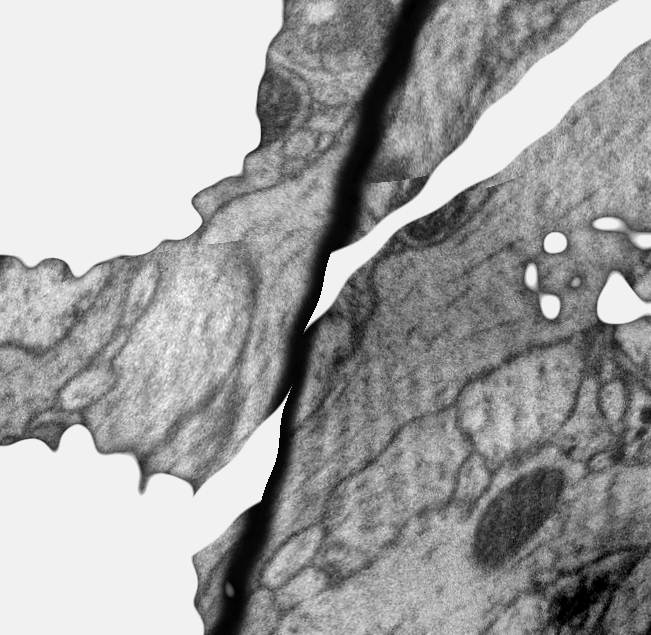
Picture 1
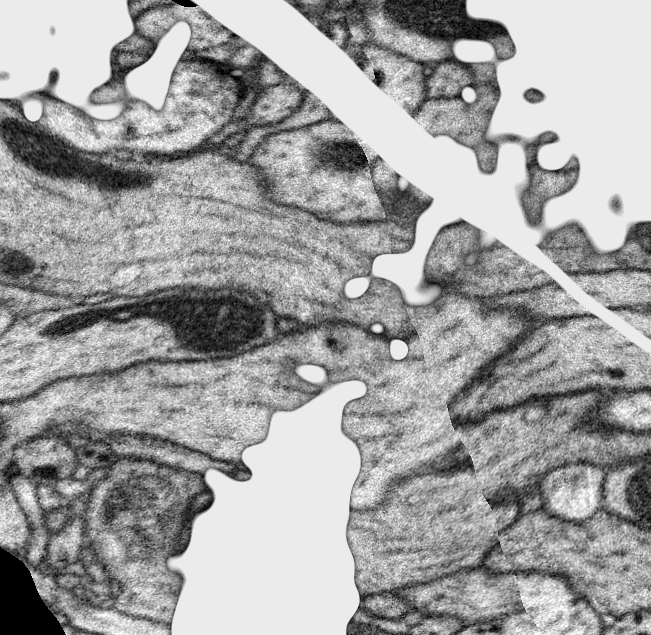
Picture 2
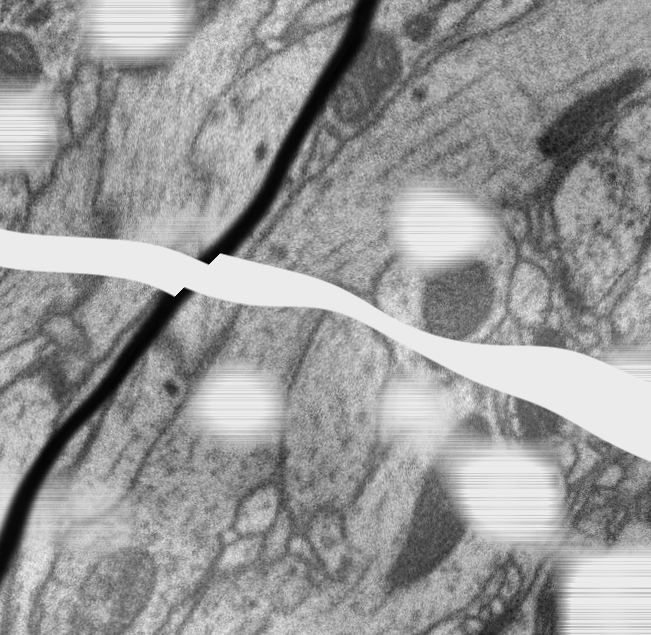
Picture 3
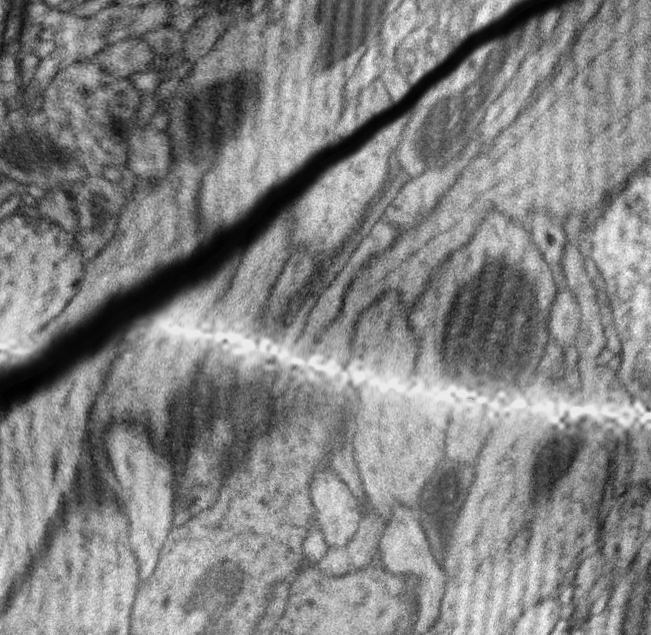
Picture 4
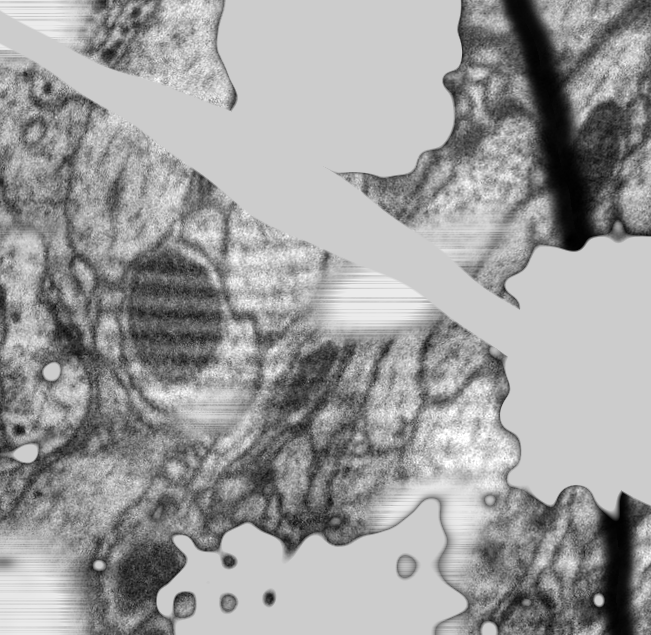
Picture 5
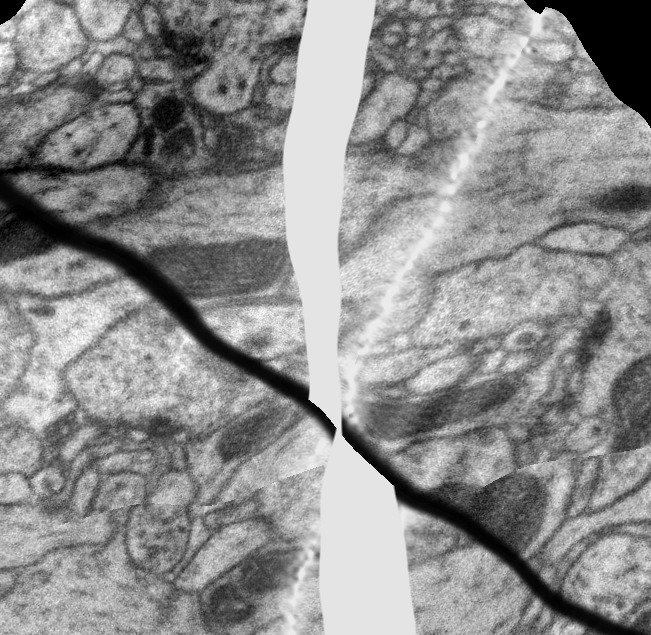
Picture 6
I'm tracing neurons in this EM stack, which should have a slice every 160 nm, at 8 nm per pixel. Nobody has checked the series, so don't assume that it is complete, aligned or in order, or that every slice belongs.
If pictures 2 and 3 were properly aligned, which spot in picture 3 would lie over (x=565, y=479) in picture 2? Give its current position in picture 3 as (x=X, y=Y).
(x=10, y=372)

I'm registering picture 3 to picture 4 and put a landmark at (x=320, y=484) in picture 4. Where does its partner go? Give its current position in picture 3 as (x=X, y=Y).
(x=242, y=467)

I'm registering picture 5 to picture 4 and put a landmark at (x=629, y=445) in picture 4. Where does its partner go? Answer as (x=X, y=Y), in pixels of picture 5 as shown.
(x=61, y=181)

